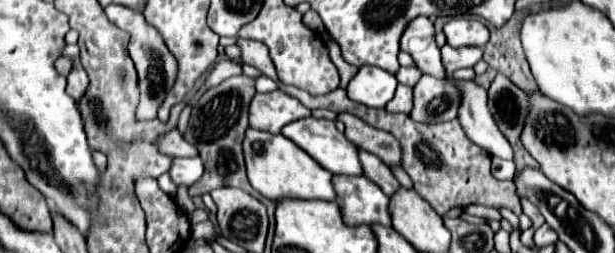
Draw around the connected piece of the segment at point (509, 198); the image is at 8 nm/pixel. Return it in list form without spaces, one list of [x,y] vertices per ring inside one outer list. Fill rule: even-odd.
[[[278,85],[278,89],[290,97],[296,97],[308,109],[324,107],[324,109],[330,109],[336,113],[346,111],[346,113],[356,115],[364,123],[372,125],[374,129],[392,133],[400,141],[400,147],[402,147],[402,159],[400,159],[402,169],[410,175],[414,189],[432,205],[432,209],[440,217],[444,217],[450,209],[466,211],[466,207],[470,207],[470,205],[484,205],[484,207],[494,207],[494,209],[506,207],[506,209],[514,211],[516,215],[522,213],[514,181],[498,181],[492,177],[488,151],[474,145],[464,135],[464,129],[460,127],[460,123],[456,119],[446,121],[446,123],[430,123],[430,125],[414,123],[408,115],[400,115],[400,113],[394,115],[384,109],[370,109],[370,107],[358,105],[348,99],[344,89],[330,91],[322,97],[314,97],[302,89],[288,87],[288,85]]]

